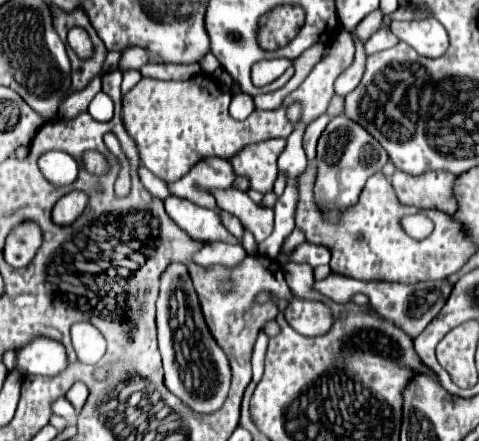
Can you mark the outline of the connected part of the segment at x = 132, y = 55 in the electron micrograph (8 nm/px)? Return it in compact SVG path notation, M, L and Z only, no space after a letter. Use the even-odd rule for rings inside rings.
M127 46L121 52L121 60L119 60L119 70L139 70L141 66L145 66L149 62L149 52L145 52L145 48L139 46Z

